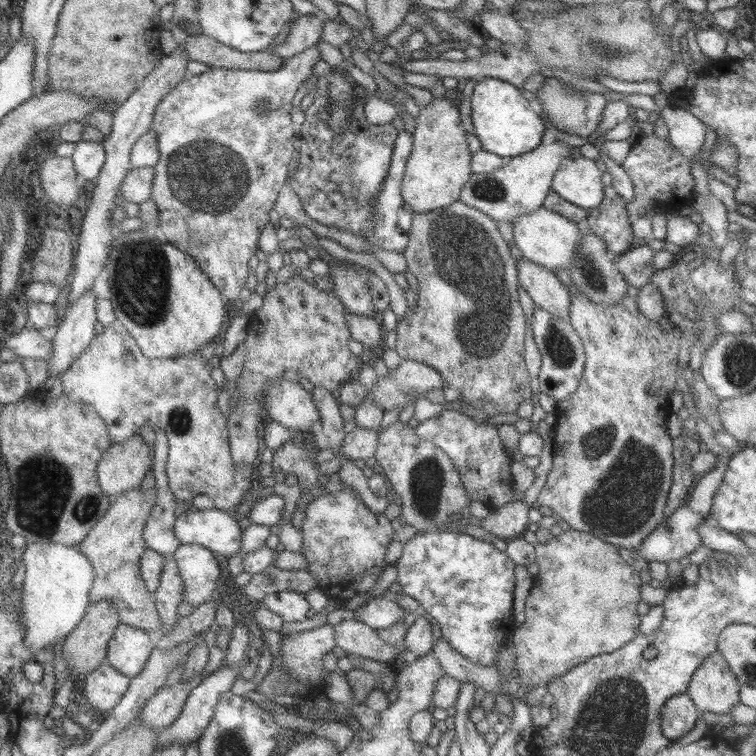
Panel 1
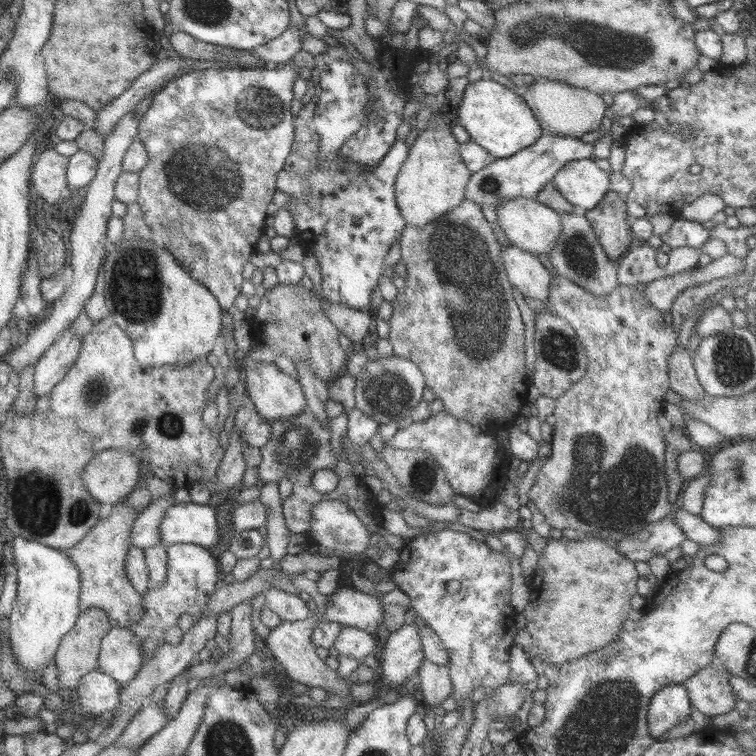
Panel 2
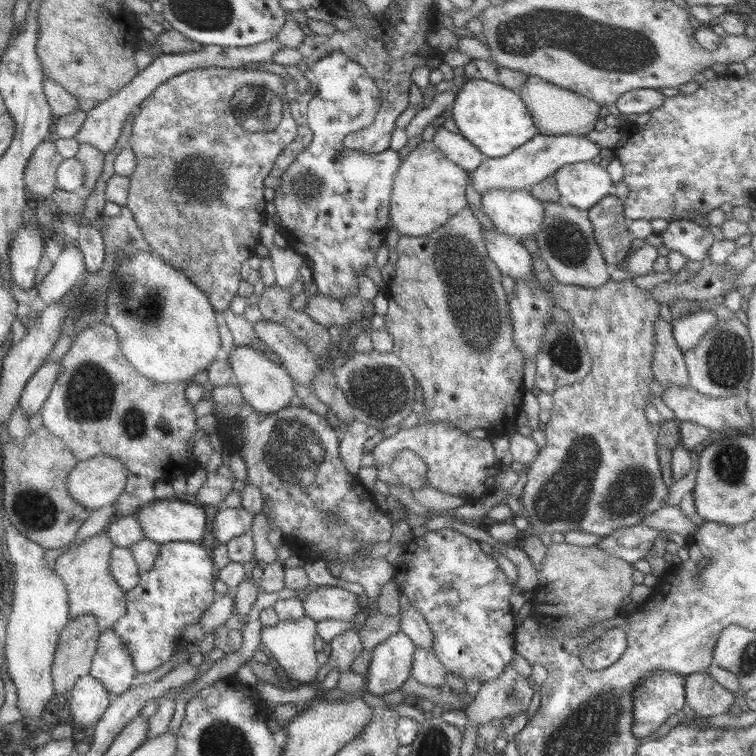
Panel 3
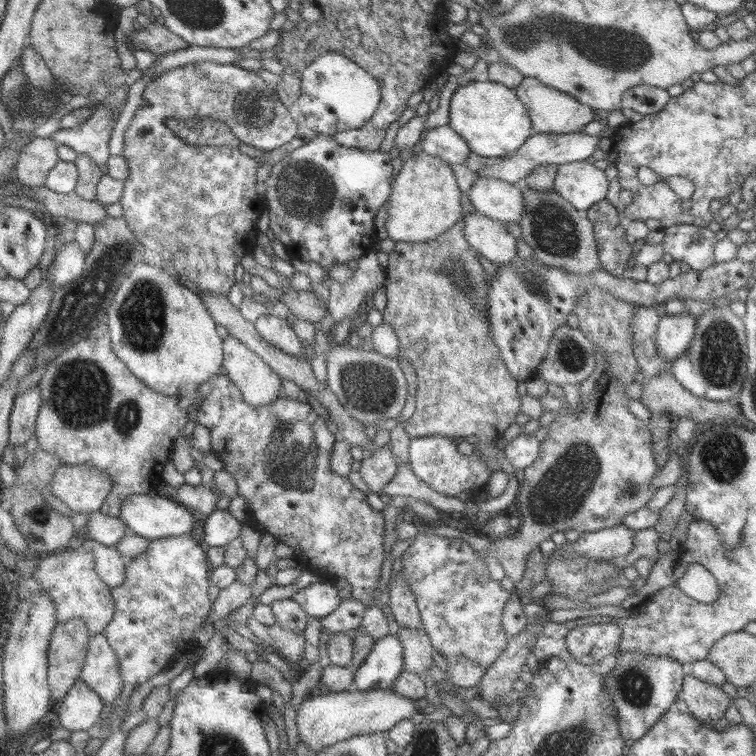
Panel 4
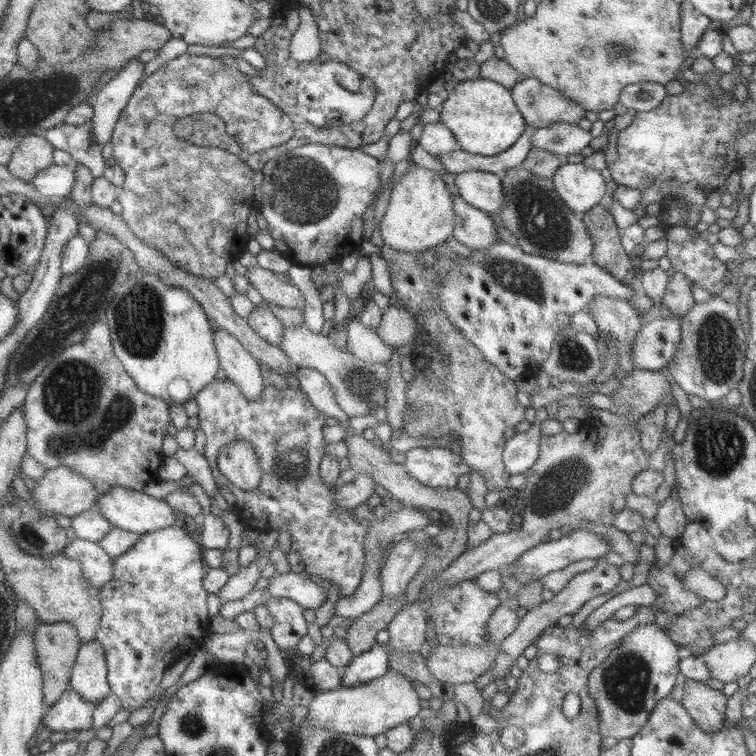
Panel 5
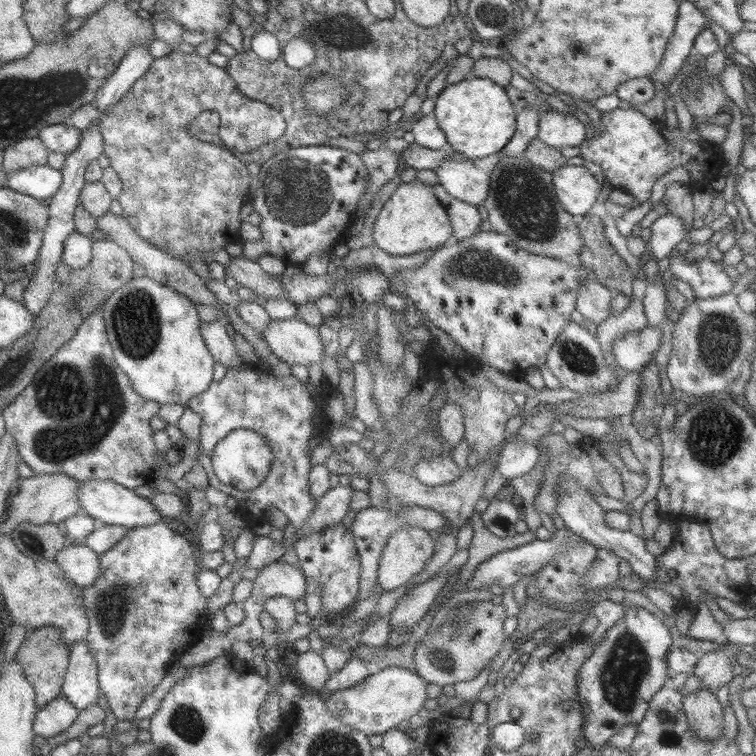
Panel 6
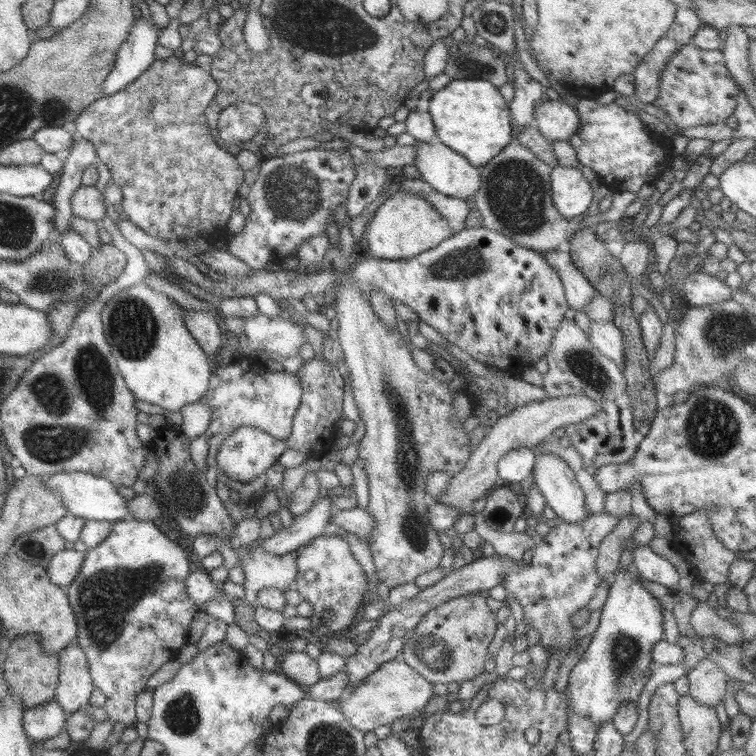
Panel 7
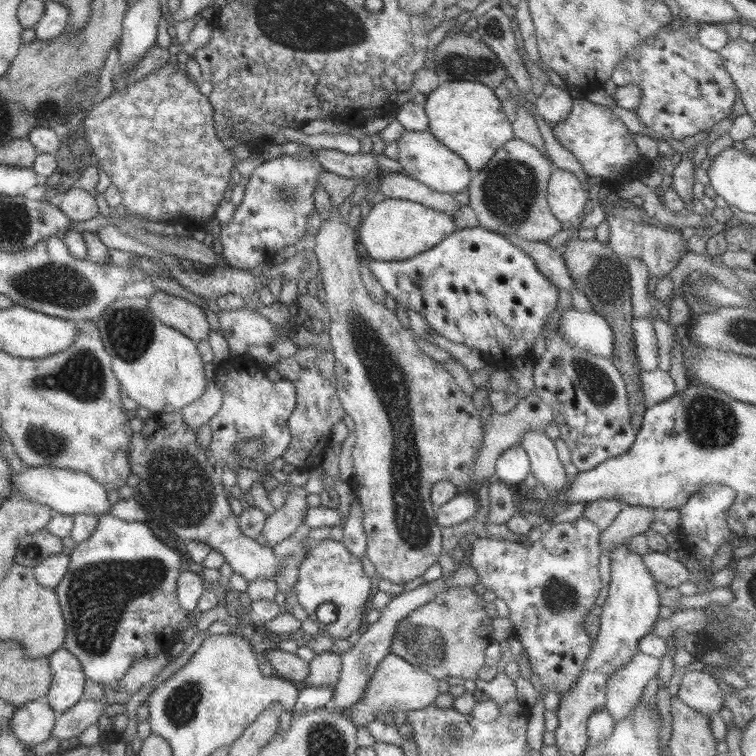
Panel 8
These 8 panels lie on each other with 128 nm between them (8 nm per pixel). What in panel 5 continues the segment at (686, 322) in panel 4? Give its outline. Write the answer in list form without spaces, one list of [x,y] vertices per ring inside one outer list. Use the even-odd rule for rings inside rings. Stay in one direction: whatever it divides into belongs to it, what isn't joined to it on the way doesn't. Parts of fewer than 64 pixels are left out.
[[[656,317],[641,323],[635,339],[629,345],[628,360],[633,369],[657,371],[667,366],[679,340],[678,317]]]

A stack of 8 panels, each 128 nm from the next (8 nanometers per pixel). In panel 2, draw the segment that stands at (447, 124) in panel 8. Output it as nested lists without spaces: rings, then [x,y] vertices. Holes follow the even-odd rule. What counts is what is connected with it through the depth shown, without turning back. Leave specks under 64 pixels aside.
[[[487,77],[468,83],[463,91],[461,102],[451,113],[467,132],[469,141],[479,145],[495,159],[515,154],[533,144],[542,134],[535,116],[520,94],[508,90]]]

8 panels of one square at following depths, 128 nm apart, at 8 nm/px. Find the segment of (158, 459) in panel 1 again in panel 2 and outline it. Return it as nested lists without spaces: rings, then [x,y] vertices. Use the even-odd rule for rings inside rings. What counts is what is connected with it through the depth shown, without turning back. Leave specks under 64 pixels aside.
[[[170,493],[155,501],[151,500],[147,506],[143,507],[131,523],[131,531],[129,531],[131,547],[143,550],[148,546],[161,543],[161,536],[159,536],[161,517],[167,512],[167,508],[175,503],[173,494]]]

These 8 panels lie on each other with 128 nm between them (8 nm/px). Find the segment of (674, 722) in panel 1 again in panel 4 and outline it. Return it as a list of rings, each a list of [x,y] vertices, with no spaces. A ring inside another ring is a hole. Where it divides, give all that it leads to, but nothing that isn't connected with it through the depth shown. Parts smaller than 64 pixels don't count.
[[[639,651],[617,652],[617,663],[603,677],[604,693],[615,708],[615,722],[623,740],[637,740],[649,730],[675,701],[682,678],[681,663],[661,655],[643,655]]]

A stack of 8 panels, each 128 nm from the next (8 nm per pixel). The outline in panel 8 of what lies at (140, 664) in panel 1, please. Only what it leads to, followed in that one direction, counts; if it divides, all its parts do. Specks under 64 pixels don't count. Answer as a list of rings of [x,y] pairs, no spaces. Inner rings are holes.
[[[63,646],[52,652],[47,660],[49,672],[51,672],[51,683],[45,698],[51,711],[58,715],[82,698],[85,674],[81,672],[79,660]]]

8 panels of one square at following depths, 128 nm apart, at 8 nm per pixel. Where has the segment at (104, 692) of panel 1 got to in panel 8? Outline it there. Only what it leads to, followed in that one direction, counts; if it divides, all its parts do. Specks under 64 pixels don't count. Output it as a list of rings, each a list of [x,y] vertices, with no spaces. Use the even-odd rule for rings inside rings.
[[[39,698],[17,708],[8,719],[9,730],[23,746],[33,746],[47,740],[55,723],[56,713]]]

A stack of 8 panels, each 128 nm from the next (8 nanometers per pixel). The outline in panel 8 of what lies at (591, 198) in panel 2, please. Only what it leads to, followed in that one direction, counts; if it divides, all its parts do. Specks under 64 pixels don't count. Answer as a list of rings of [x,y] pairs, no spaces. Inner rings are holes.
[[[555,168],[549,175],[545,196],[550,214],[564,223],[582,213],[587,192],[572,173]]]

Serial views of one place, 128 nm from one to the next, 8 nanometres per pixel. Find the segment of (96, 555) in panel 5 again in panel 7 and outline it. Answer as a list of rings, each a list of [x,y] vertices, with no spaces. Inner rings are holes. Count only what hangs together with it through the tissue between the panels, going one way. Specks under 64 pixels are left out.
[[[69,546],[57,552],[48,561],[47,567],[44,569],[45,576],[47,576],[47,580],[51,580],[51,584],[65,588],[75,580],[82,561],[83,554],[76,552]]]

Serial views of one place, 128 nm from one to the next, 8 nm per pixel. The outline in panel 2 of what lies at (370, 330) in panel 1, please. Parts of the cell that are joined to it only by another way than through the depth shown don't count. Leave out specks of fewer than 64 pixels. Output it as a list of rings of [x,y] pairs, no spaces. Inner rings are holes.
[[[323,301],[323,314],[351,343],[361,343],[363,338],[367,336],[369,322],[371,322],[371,311],[358,311],[343,305],[331,304],[329,301]]]

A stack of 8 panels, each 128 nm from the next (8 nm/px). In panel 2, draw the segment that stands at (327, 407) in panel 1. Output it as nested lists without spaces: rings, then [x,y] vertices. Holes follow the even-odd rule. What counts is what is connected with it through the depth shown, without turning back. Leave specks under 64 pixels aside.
[[[297,361],[295,376],[301,386],[303,398],[305,398],[306,411],[309,412],[320,424],[328,425],[329,418],[323,412],[323,406],[329,394],[327,394],[327,383],[317,379],[311,371],[311,367],[305,361]]]

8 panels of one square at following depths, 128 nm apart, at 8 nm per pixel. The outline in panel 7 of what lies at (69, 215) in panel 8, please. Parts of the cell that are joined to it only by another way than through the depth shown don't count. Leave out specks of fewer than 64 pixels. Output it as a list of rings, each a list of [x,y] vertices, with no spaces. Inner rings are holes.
[[[79,185],[71,197],[72,218],[95,223],[106,214],[105,200],[95,186]]]

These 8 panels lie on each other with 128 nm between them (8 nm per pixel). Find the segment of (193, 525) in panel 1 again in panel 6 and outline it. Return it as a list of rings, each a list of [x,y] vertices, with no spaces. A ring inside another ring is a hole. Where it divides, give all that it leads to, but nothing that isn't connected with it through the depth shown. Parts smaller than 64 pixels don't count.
[[[87,480],[76,482],[75,499],[79,502],[79,511],[101,521],[103,525],[125,527],[142,527],[164,520],[164,517],[155,512],[155,508],[146,500],[146,496],[136,496],[133,490],[123,488],[122,485],[110,481]]]

